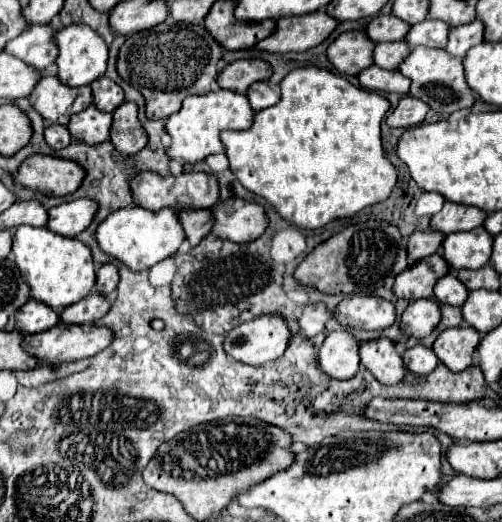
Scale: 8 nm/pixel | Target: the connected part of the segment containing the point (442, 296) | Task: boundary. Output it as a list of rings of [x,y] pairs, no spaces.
[[[448,273],[444,275],[438,283],[436,283],[436,289],[434,289],[434,295],[440,303],[446,303],[446,305],[464,305],[464,301],[468,299],[468,289],[464,283],[460,283],[454,273]]]

